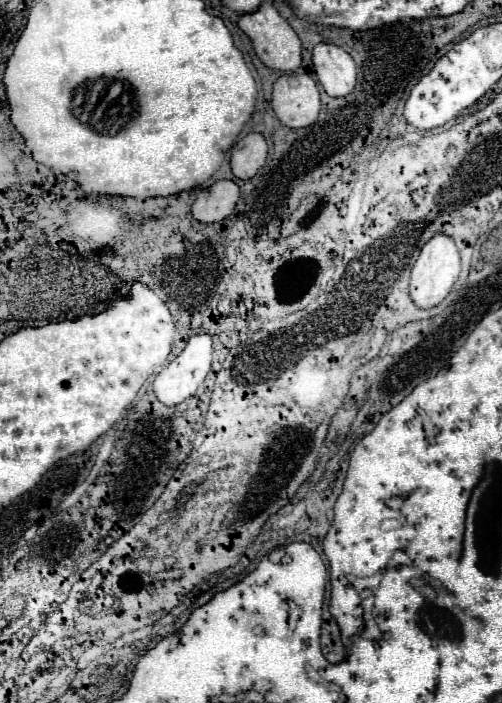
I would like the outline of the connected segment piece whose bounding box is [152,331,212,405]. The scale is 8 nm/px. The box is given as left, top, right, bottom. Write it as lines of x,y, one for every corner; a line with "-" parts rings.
204,331
192,335
184,351
170,361
154,379
152,389
164,405
178,405
194,395
210,371
212,337

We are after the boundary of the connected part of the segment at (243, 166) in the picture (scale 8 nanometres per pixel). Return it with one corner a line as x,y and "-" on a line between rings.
248,133
242,137
234,149
230,167
238,179
252,179
268,157
268,145
260,133

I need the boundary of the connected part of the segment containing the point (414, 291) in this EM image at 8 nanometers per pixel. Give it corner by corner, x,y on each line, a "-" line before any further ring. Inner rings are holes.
436,233
420,251
420,257
416,259
412,267
412,279
410,279
410,297
420,309
436,307
444,297
450,293
452,285
458,281
460,275
460,253
454,243
454,239
446,233

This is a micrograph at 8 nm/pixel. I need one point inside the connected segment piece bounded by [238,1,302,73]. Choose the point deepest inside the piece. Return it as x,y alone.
277,46

